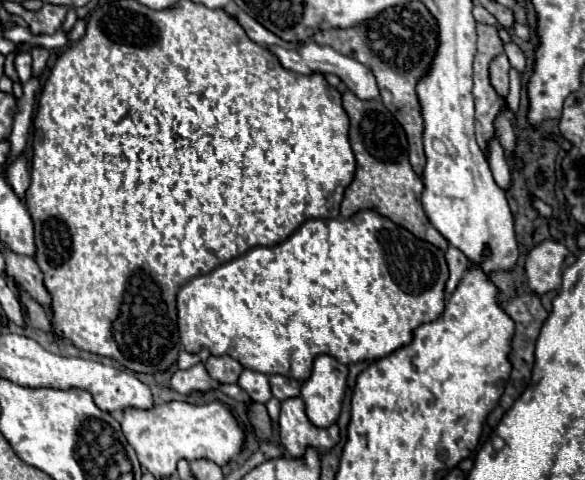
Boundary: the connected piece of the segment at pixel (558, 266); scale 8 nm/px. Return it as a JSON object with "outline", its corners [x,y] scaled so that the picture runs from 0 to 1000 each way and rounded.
{"outline":[[[926,502],[899,535],[899,577],[913,610],[926,615],[957,598],[961,548],[971,519],[954,502]]]}

